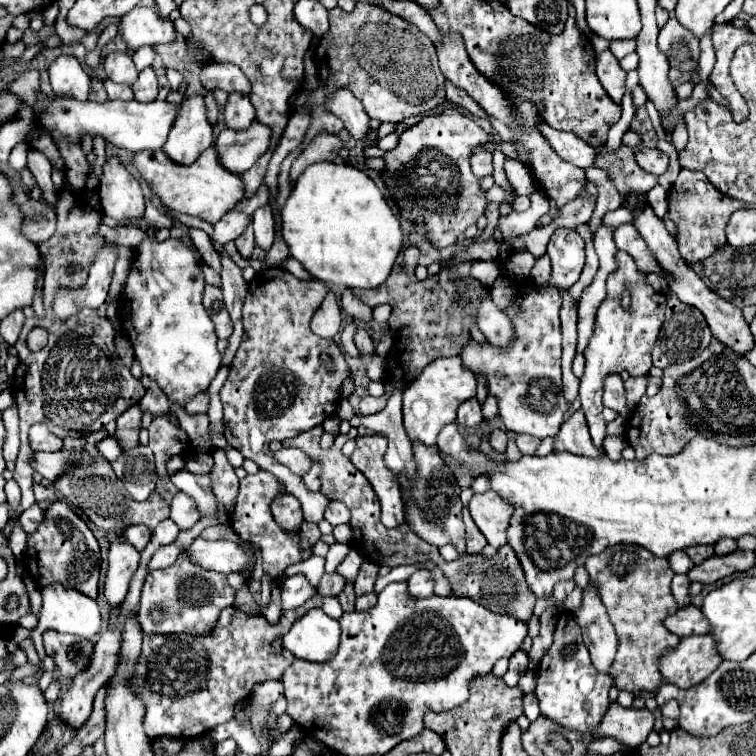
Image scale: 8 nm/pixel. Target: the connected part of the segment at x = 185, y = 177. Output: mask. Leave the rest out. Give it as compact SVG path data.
M210 146L192 166L176 166L172 164L162 150L144 150L134 154L134 166L152 186L154 194L160 198L164 206L176 212L184 212L216 224L224 214L228 214L242 198L244 198L244 182L242 176L232 174L220 164L216 146Z

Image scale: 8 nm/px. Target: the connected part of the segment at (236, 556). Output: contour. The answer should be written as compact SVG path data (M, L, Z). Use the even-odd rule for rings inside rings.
M198 538L184 552L188 552L190 560L202 568L222 574L244 574L252 564L252 558L238 544L228 540L208 542Z

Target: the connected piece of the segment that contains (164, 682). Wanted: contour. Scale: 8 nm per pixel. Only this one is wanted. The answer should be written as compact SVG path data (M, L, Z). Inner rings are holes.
M316 596L308 600L304 606L296 610L284 610L278 624L268 624L264 616L250 616L234 606L222 610L220 622L216 624L216 630L208 636L192 636L192 634L166 634L166 636L144 636L142 642L142 654L134 670L132 678L132 690L142 698L146 704L146 716L144 716L144 730L146 734L154 738L162 736L176 736L182 740L200 738L214 726L228 722L234 718L234 704L248 698L254 684L264 680L278 680L280 674L286 670L286 662L294 662L294 654L284 650L280 654L274 652L272 642L276 638L282 638L290 626L296 622L296 618L304 616L312 608L320 608L322 598Z

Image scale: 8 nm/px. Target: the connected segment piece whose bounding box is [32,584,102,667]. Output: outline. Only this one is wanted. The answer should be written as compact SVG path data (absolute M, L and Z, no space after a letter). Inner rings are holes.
M52 584L52 586L46 586L42 590L42 614L40 614L40 620L38 620L38 626L32 630L32 640L34 640L35 647L37 649L38 656L40 658L40 666L43 667L43 659L46 656L46 652L43 646L42 634L46 630L56 630L56 632L66 632L66 634L76 634L84 640L96 640L96 636L100 634L100 626L102 626L102 618L100 618L100 610L98 610L98 604L76 592L76 590L66 590L64 586L60 584Z

